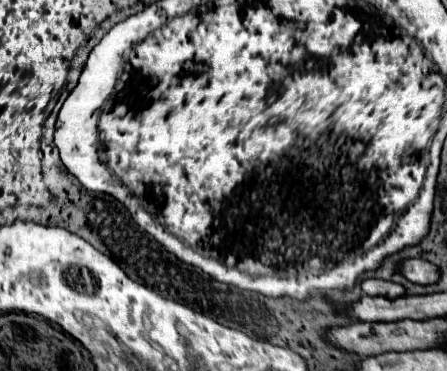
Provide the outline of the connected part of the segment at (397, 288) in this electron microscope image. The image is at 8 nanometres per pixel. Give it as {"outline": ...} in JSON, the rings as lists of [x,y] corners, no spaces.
{"outline":[[[376,278],[364,280],[364,282],[362,282],[362,290],[364,290],[364,294],[370,294],[370,296],[382,296],[382,298],[390,298],[390,300],[408,294],[408,290],[406,290],[402,284],[386,282],[386,280],[376,280]]]}

